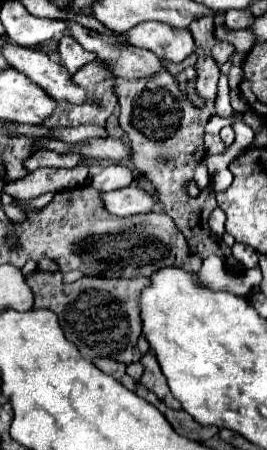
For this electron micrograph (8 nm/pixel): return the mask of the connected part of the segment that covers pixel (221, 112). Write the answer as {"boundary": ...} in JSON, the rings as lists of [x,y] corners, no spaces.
{"boundary":[[[227,76],[219,78],[219,86],[217,86],[217,100],[215,100],[215,114],[217,116],[233,116],[233,108],[229,104],[229,86],[227,86]]]}

